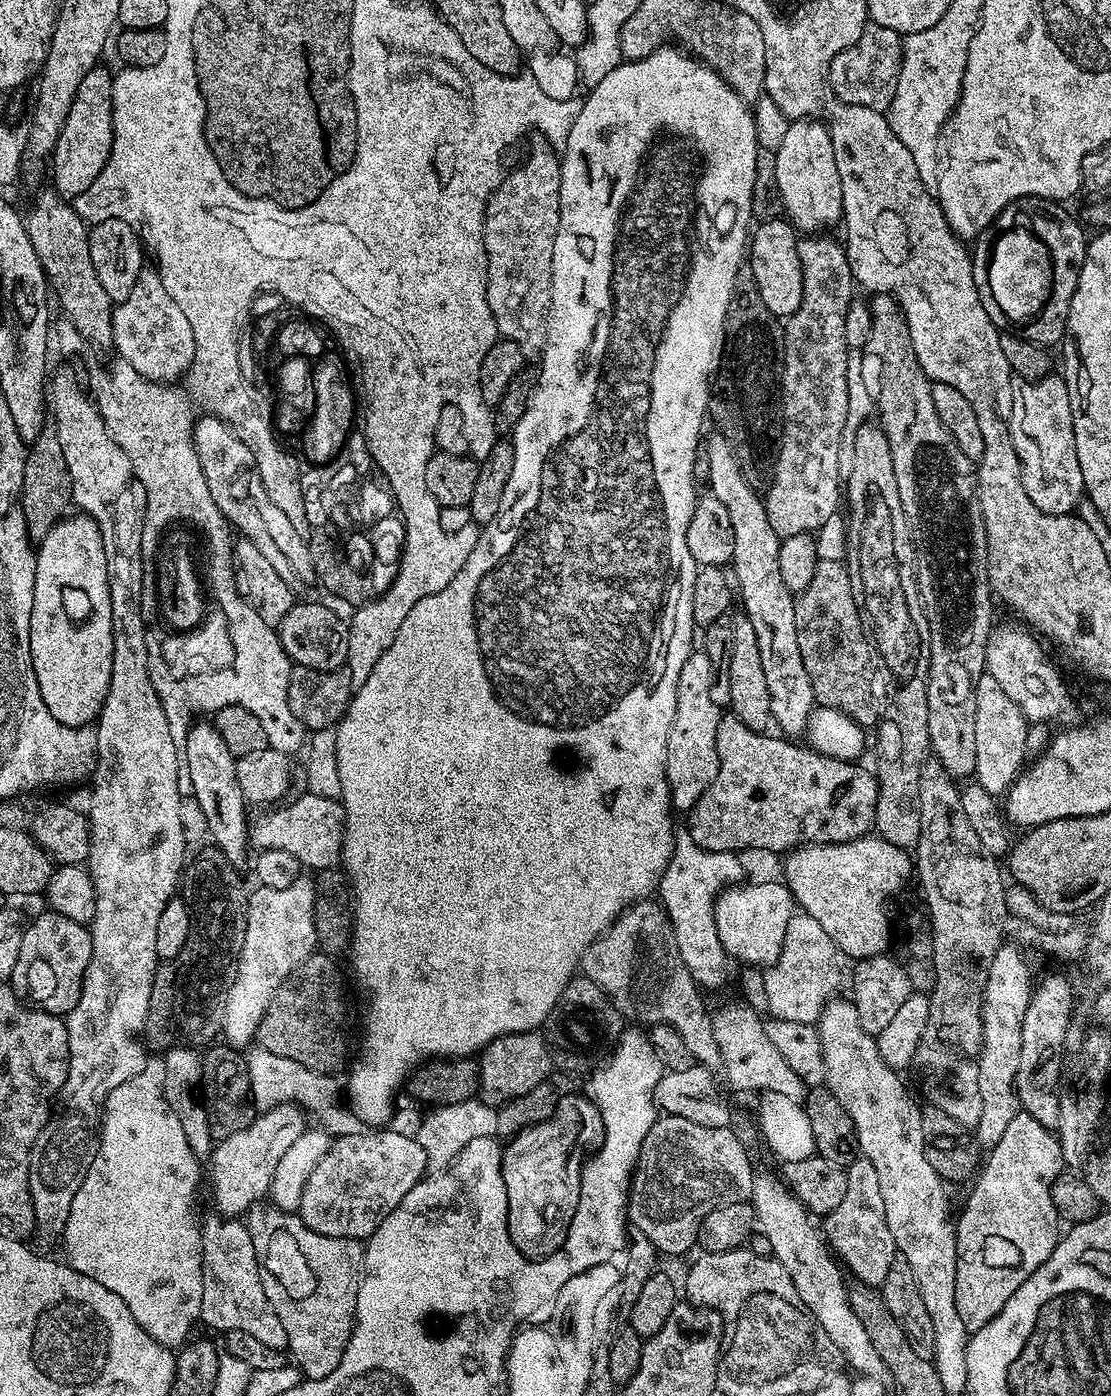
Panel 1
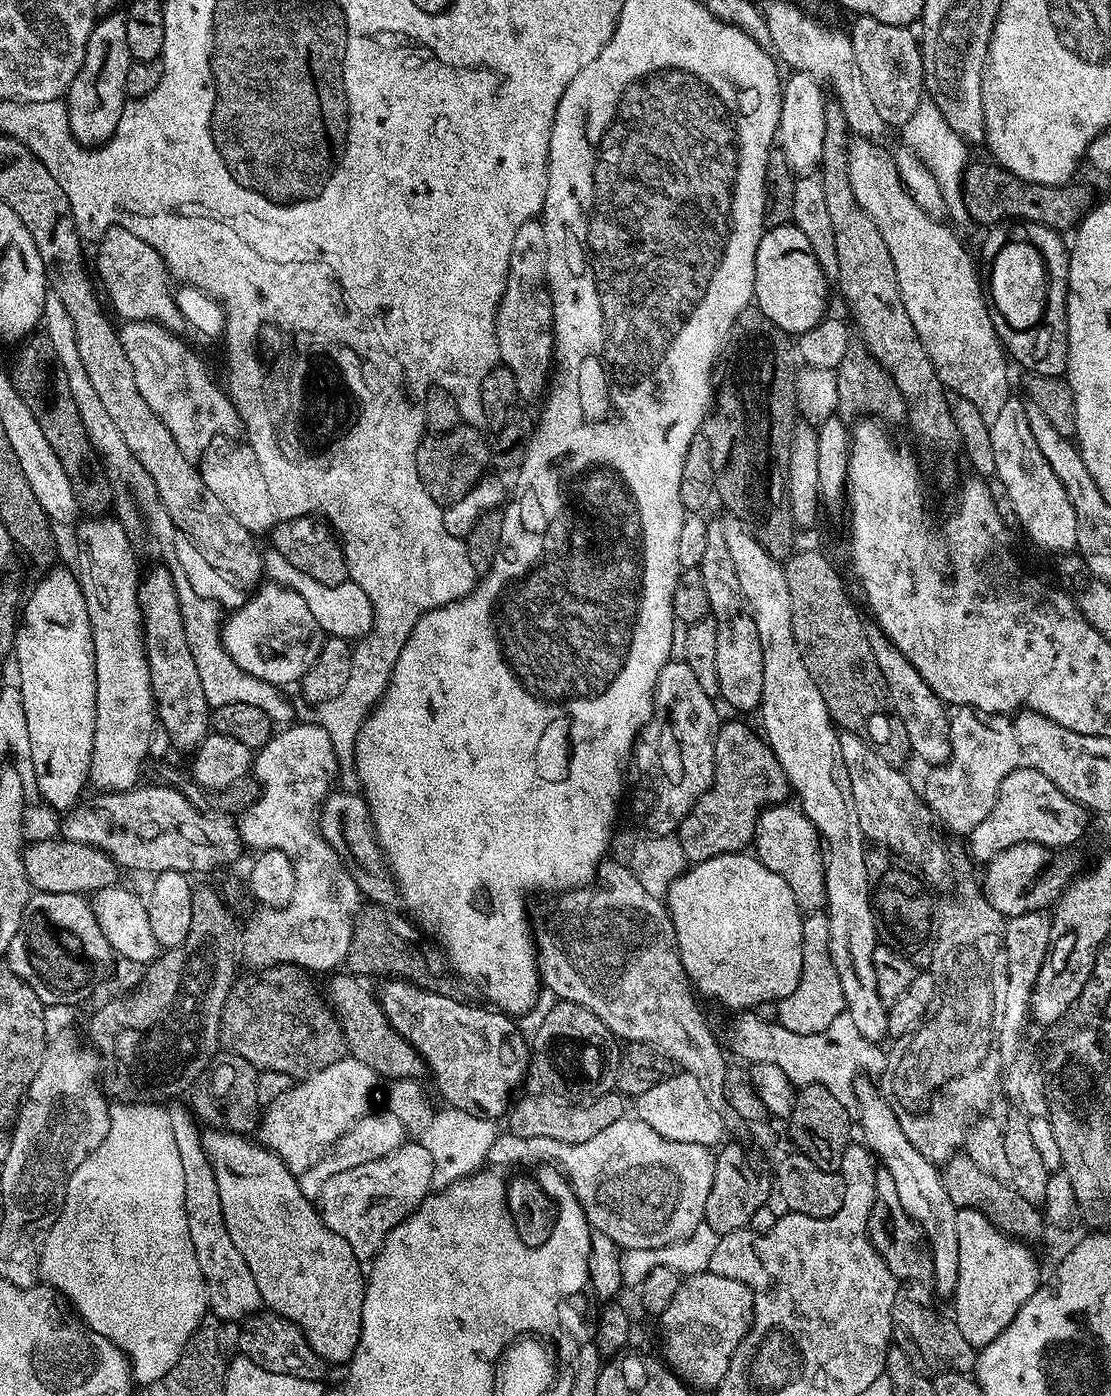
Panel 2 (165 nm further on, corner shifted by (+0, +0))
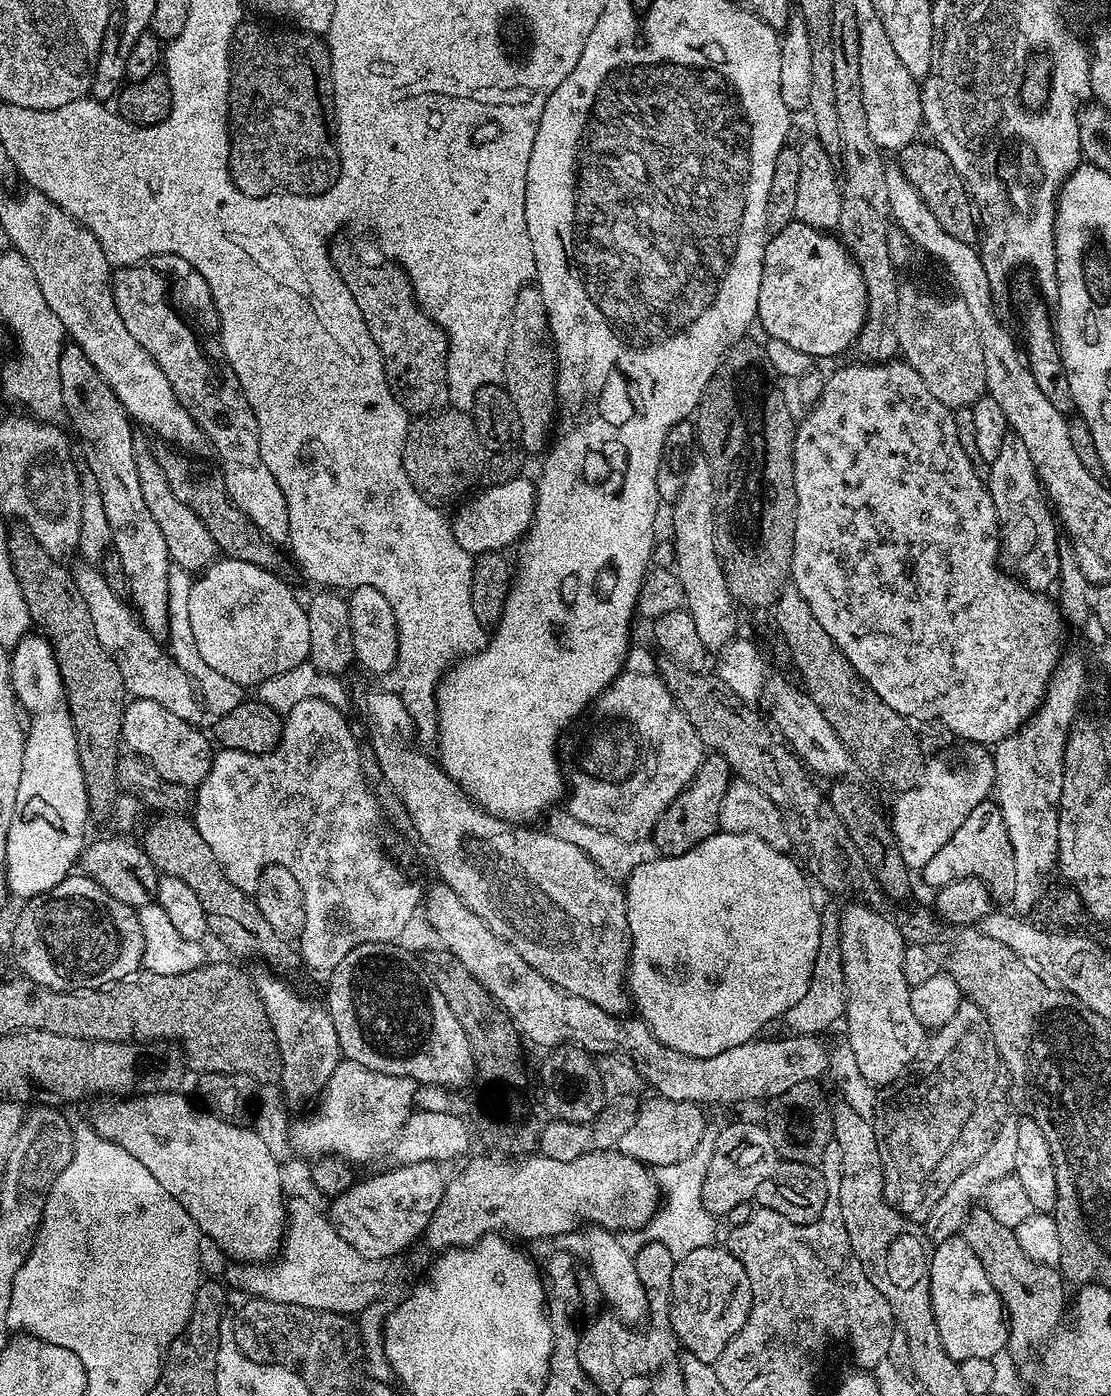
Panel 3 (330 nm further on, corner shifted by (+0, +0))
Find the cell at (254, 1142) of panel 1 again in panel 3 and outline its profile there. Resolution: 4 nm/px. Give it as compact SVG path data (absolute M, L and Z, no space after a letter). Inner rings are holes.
M341 1059L318 1097L320 1109L301 1120L291 1121L288 1130L291 1151L311 1158L341 1157L352 1162L368 1160L379 1148L387 1149L400 1133L414 1111L412 1099L416 1091L416 1081L408 1076L366 1070L353 1060Z

